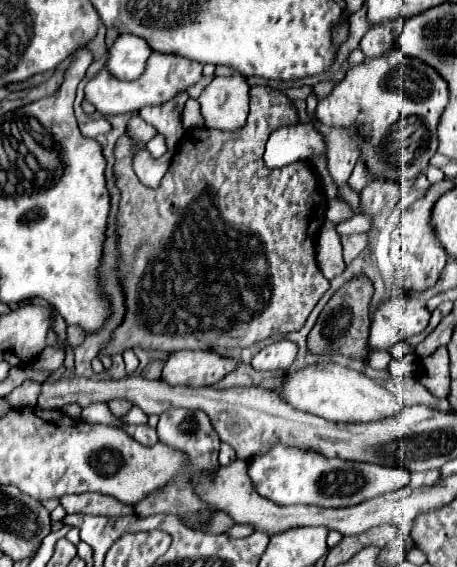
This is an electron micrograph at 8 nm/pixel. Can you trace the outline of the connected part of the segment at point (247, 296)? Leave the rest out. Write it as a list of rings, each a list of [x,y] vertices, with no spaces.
[[[254,86],[250,88],[250,114],[246,124],[234,132],[212,128],[188,130],[158,190],[142,186],[132,170],[134,150],[142,150],[144,146],[134,142],[128,132],[120,136],[114,172],[122,192],[118,250],[122,256],[120,274],[128,312],[112,344],[102,349],[98,358],[134,346],[168,354],[176,350],[246,348],[272,334],[288,334],[304,326],[316,302],[330,288],[330,282],[316,264],[314,250],[314,236],[318,236],[324,222],[326,196],[318,190],[318,178],[308,162],[300,160],[272,170],[262,160],[268,136],[280,126],[296,122],[296,110],[282,92]]]

